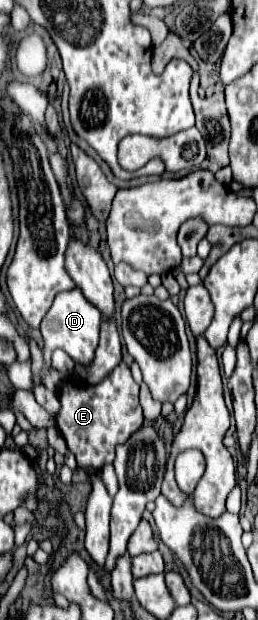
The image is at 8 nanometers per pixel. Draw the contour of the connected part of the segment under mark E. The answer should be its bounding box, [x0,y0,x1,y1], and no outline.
[56,363,144,469]

